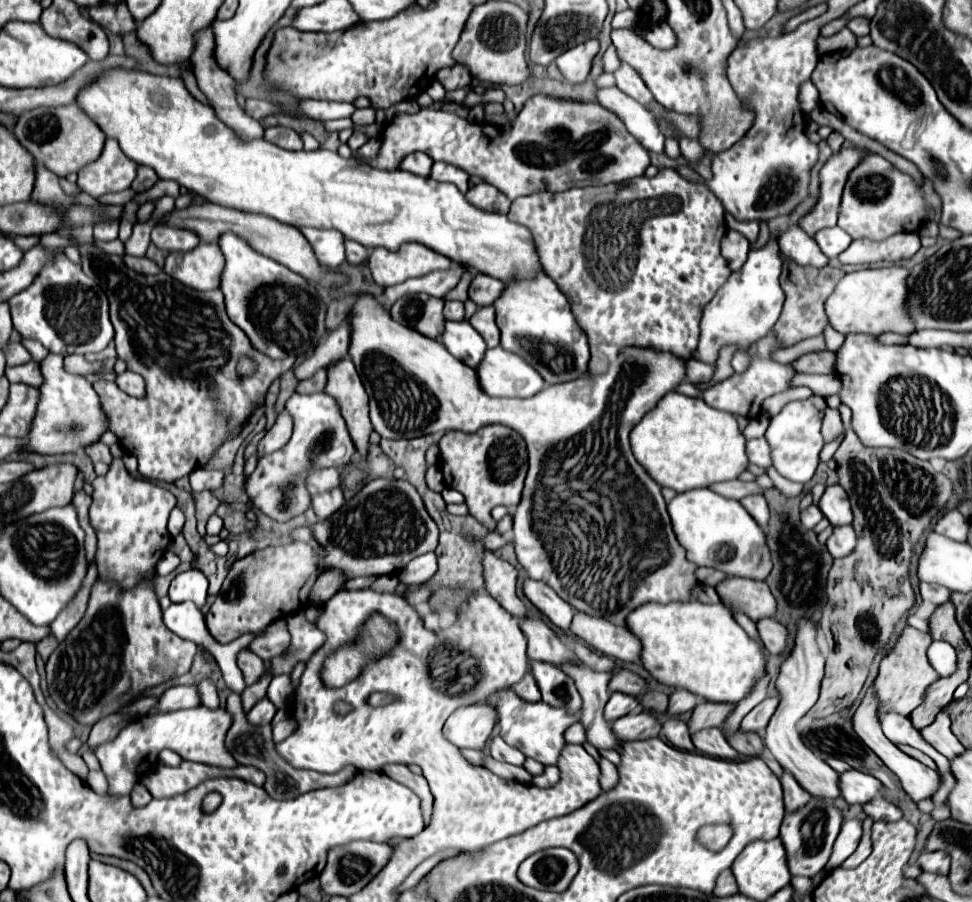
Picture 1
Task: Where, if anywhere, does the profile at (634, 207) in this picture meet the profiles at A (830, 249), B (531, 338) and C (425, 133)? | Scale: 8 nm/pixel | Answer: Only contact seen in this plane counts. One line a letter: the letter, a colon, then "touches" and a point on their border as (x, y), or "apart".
A: apart
B: touches (573, 315)
C: touches (577, 185)

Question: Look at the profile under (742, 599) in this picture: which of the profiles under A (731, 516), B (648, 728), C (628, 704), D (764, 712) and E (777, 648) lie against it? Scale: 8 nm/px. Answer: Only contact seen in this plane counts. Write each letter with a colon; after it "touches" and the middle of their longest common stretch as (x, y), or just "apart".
A: touches (746, 577)
B: apart
C: apart
D: apart
E: touches (763, 618)

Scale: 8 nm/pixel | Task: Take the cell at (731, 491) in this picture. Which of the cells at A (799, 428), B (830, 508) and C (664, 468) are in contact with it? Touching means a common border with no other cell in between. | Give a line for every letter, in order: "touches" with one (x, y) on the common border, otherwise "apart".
A: apart
B: apart
C: touches (721, 481)

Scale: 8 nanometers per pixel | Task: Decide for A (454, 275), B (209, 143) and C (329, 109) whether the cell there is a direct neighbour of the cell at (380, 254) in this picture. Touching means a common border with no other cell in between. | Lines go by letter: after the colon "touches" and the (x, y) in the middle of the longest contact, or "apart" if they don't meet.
A: touches (418, 276)
B: touches (417, 243)
C: apart

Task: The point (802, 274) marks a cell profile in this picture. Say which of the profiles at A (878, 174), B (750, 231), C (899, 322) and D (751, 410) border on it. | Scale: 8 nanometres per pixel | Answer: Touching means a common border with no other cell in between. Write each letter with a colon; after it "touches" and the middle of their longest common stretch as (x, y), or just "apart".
A: apart
B: apart
C: touches (827, 298)
D: touches (779, 337)

